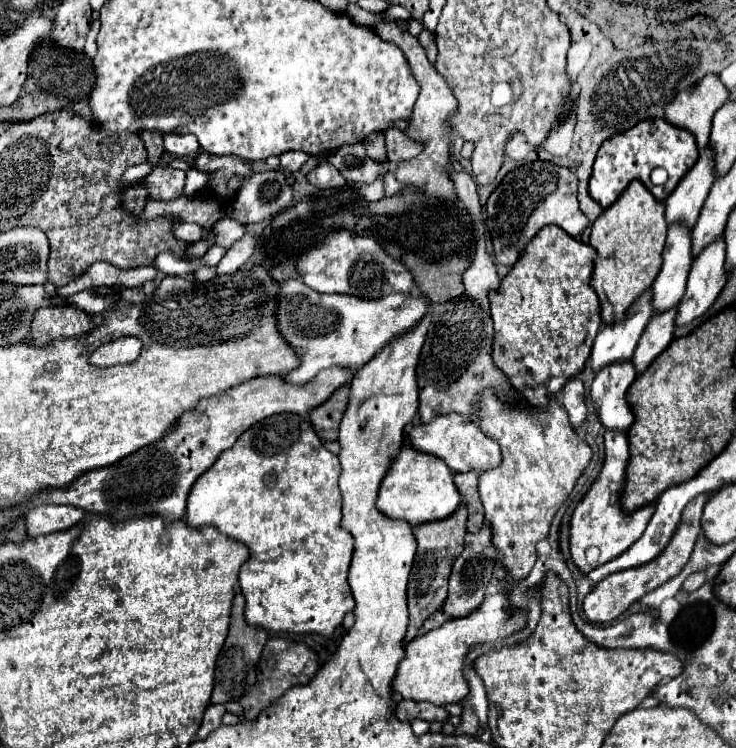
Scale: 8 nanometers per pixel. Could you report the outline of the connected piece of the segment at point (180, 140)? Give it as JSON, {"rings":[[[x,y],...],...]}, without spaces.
{"rings":[[[173,133],[165,135],[165,151],[173,157],[195,157],[195,153],[201,151],[199,141],[195,141],[195,137],[191,135],[183,135],[183,137],[175,137]]]}

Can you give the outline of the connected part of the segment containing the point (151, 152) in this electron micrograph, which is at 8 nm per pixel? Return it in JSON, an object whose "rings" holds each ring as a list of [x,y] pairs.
{"rings":[[[141,131],[141,139],[147,149],[147,161],[157,163],[159,157],[163,155],[163,135],[151,133],[151,131]]]}

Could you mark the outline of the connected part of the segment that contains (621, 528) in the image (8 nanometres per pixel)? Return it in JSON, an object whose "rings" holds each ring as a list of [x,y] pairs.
{"rings":[[[605,431],[605,463],[589,487],[589,491],[583,495],[583,499],[577,503],[571,523],[569,523],[569,547],[571,547],[571,557],[575,567],[587,575],[595,567],[619,557],[625,549],[629,549],[645,531],[647,521],[653,515],[653,505],[643,507],[631,515],[625,515],[619,509],[619,497],[625,481],[625,467],[629,459],[629,449],[627,449],[627,437],[625,433],[611,433]]]}

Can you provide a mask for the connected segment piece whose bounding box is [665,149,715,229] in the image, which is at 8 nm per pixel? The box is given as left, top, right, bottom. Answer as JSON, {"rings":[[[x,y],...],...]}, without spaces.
{"rings":[[[705,149],[697,163],[689,169],[689,173],[679,181],[671,197],[665,201],[665,221],[667,225],[687,225],[693,229],[699,211],[707,199],[707,193],[713,185],[713,161],[711,161],[711,151]]]}

